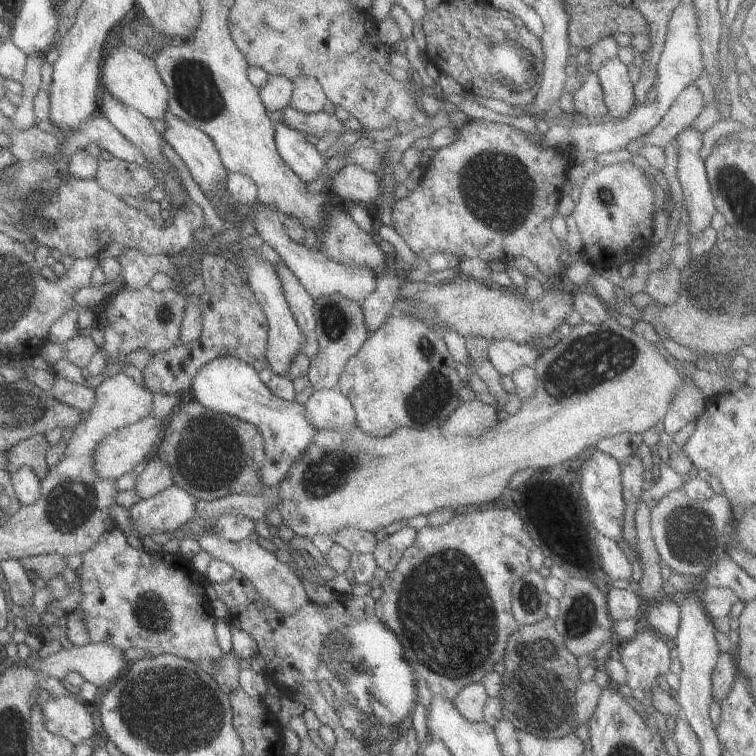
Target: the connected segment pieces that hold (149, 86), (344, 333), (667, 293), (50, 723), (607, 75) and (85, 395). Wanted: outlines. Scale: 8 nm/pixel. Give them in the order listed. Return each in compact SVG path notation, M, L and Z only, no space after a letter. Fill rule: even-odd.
M113 46L101 68L101 90L112 98L130 106L149 119L163 119L167 112L168 89L156 68L151 56L142 54L130 46Z
M340 293L324 295L315 298L314 316L317 320L316 336L318 339L318 354L312 358L307 372L312 392L334 389L346 362L356 354L369 337L364 324L364 313L359 301L355 301Z
M669 262L662 270L650 272L646 280L644 291L652 298L652 301L662 305L672 304L678 300L680 290L680 270Z
M52 696L40 703L40 710L46 730L54 736L62 736L74 745L96 737L92 707L85 707L75 696Z
M614 56L608 58L596 72L603 88L609 118L622 118L636 106L628 69L617 56Z
M64 378L55 379L52 389L48 391L52 398L77 408L80 412L89 411L96 402L95 388L85 384L71 382Z

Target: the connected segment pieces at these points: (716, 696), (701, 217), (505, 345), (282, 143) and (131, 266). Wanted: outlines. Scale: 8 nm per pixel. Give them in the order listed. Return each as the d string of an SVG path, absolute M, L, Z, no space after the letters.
M735 644L727 652L720 651L720 656L711 674L713 701L718 704L728 696L734 679L737 677L738 668L736 668L734 654L736 654Z
M684 128L676 138L676 146L678 146L678 162L673 173L677 176L678 184L681 187L682 193L682 209L687 210L690 216L690 222L686 225L689 236L700 234L704 228L708 228L712 224L713 217L717 213L714 206L714 198L710 192L710 184L706 174L704 161L698 155L702 148L703 133L694 130L694 128Z
M510 339L491 340L488 359L501 375L511 375L518 368L533 367L543 349L537 342L520 344Z
M284 122L275 125L275 144L284 162L304 182L330 176L326 168L327 158L320 154L315 144L306 141L306 136Z
M136 248L125 249L116 260L120 262L122 286L130 286L134 290L144 288L157 273L172 276L178 270L172 256L144 254Z

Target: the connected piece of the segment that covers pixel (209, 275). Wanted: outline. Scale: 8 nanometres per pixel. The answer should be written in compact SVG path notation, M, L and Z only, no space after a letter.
M205 252L200 258L200 270L205 284L200 305L203 329L200 336L188 344L179 343L168 350L158 351L142 370L142 385L153 394L179 394L190 388L194 376L204 364L221 356L234 356L252 364L265 358L269 333L268 320L251 288L242 280L240 266L224 259L221 254Z

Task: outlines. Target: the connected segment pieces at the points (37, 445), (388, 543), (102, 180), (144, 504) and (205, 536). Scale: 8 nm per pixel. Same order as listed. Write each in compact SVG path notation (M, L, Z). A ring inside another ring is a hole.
M31 436L9 450L6 470L12 474L21 466L28 466L42 480L49 471L49 466L46 464L48 450L50 450L50 445L46 441L46 436Z
M406 525L401 530L394 532L378 541L378 546L374 550L373 555L378 568L383 568L386 572L394 570L394 567L406 548L410 548L416 540L417 531Z
M116 157L110 160L100 158L93 178L98 182L98 186L120 197L128 195L140 199L159 185L149 168Z
M175 484L152 498L141 499L128 510L135 536L143 539L156 531L173 533L196 515L196 502L197 498Z
M207 530L201 533L198 544L202 550L210 554L212 559L223 560L230 564L235 571L244 574L256 588L260 599L268 602L270 608L274 608L282 614L291 615L296 614L302 606L308 604L309 598L303 579L296 573L296 569L291 568L288 563L279 561L274 553L262 547L261 542L252 541L248 537L238 542L228 542L225 538Z

